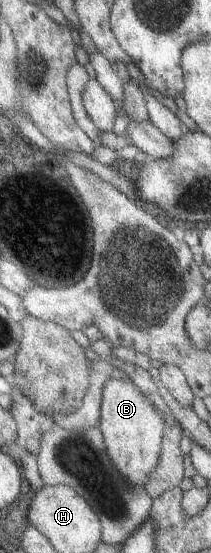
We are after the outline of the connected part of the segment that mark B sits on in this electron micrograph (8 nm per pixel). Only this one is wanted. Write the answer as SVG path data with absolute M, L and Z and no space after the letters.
M121 374L113 376L105 386L101 424L109 454L121 472L133 486L147 487L161 463L164 437L169 428L168 414L159 405L153 404L152 397L147 398L132 379Z

